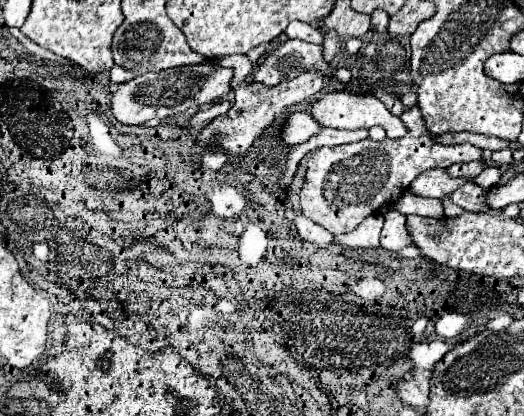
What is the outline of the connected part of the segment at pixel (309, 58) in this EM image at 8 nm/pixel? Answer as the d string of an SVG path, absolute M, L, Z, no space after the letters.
M288 39L274 47L268 57L264 57L264 61L252 71L252 77L256 83L274 87L281 81L292 80L298 73L308 71L312 67L320 67L320 71L324 71L326 75L332 73L330 67L324 67L318 45Z

